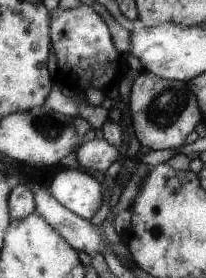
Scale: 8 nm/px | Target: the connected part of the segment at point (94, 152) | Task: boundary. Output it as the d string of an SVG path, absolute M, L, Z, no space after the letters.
M94 137L90 142L81 144L75 155L82 167L105 174L114 162L121 163L123 153L123 150L116 148L105 137L101 139Z

